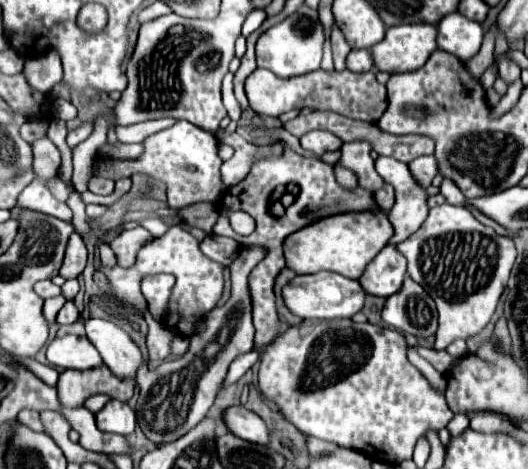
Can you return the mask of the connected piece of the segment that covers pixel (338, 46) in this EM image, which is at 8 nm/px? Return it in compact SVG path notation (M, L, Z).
M334 22L334 26L332 26L330 42L332 42L332 52L334 52L334 68L336 68L338 72L342 72L342 70L346 70L346 56L348 56L348 52L350 52L352 48L348 46L348 42L346 42L346 38L344 38L344 34L342 34L342 30L340 30L340 26L336 26L336 22Z

